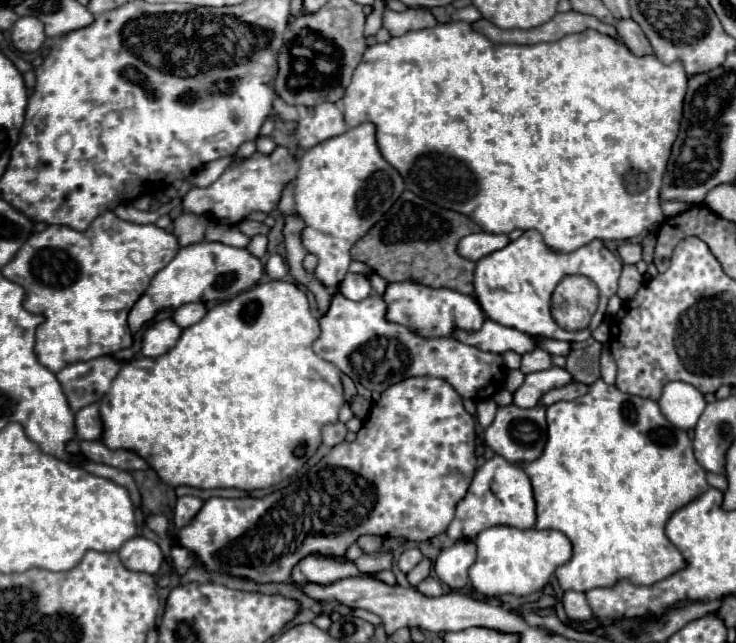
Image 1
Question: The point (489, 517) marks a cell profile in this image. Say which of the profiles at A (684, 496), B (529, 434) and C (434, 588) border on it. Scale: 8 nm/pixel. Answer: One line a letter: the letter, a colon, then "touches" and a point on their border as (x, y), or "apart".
A: touches (532, 493)
B: touches (507, 459)
C: apart

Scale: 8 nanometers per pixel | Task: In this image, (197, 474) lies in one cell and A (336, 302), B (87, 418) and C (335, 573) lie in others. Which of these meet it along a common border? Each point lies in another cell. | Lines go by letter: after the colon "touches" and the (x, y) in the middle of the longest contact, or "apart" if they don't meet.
A: touches (317, 353)
B: touches (101, 421)
C: apart

